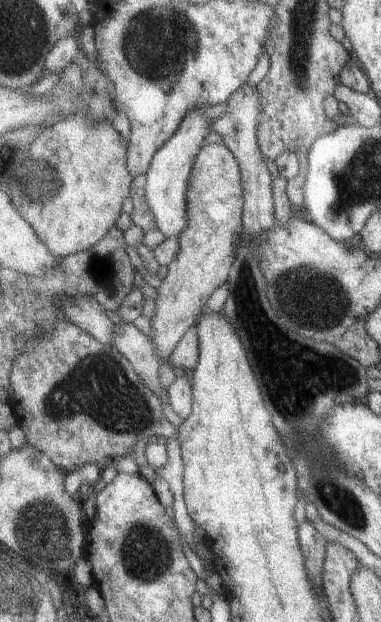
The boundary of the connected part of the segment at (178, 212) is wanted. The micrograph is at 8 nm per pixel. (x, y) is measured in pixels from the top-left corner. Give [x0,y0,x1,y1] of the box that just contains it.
[146,107,212,237]

